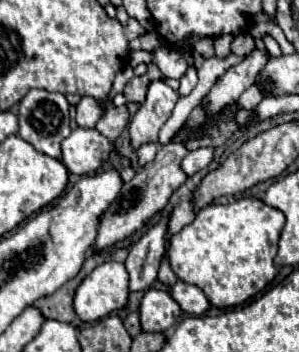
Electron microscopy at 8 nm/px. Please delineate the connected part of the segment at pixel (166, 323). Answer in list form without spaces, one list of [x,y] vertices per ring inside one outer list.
[[[149,289],[145,297],[141,299],[141,327],[143,331],[161,331],[165,333],[175,319],[181,315],[179,303],[169,295],[169,291],[161,289]]]

